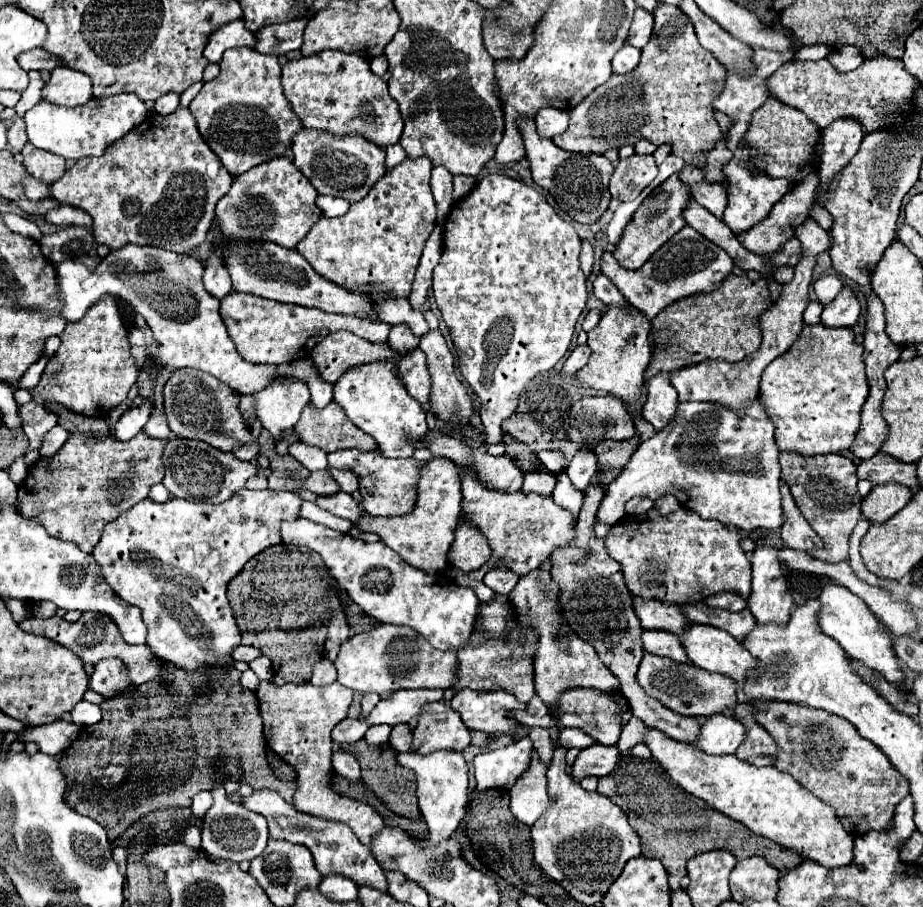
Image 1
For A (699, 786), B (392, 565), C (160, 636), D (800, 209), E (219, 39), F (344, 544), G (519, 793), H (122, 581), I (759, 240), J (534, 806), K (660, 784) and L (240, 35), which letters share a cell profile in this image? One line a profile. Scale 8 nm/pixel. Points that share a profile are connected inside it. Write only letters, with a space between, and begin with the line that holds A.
A
B F
C H
D I
E L
G J
K

